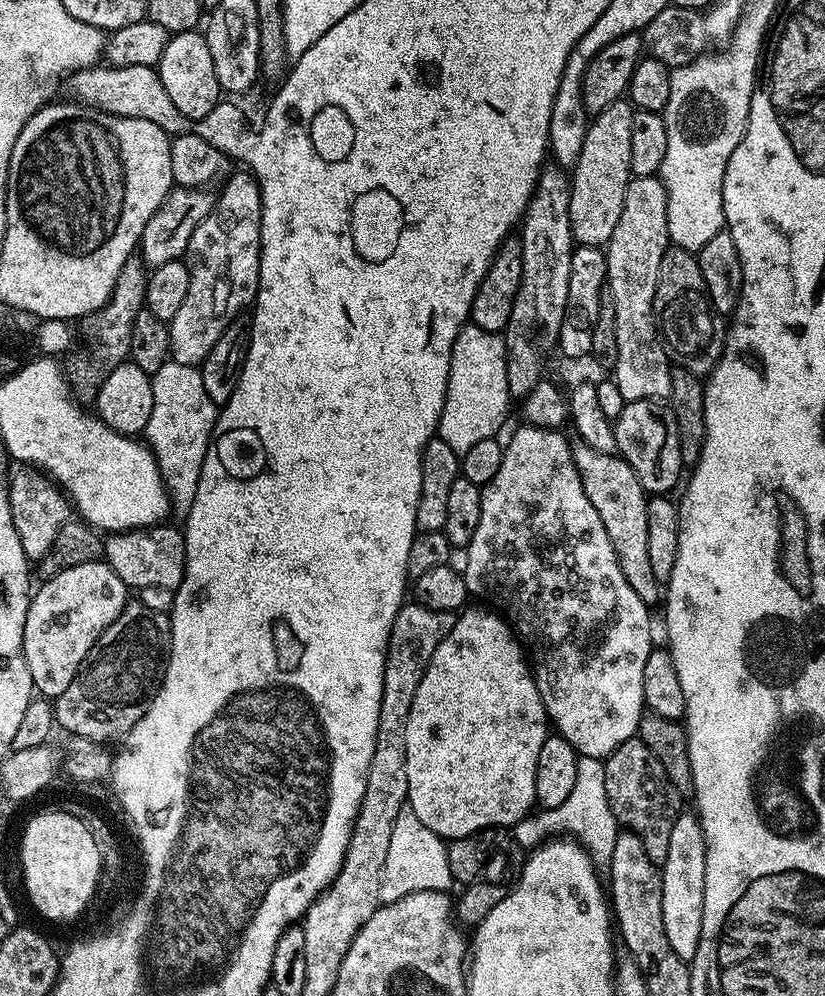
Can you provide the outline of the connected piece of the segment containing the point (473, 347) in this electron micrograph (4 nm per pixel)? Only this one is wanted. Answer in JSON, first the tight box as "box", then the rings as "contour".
{"box":[438,323,508,457],"contour":[[[467,323],[458,334],[450,358],[450,378],[446,386],[446,402],[442,406],[438,439],[462,457],[466,450],[483,440],[491,440],[508,416],[508,379],[506,378],[506,346],[501,333],[482,330]]]}

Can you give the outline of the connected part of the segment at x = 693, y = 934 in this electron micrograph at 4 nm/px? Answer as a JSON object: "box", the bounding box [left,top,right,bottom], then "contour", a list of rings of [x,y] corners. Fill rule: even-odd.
{"box":[662,811,706,962],"contour":[[[681,811],[670,834],[670,850],[662,865],[662,926],[666,926],[666,939],[674,954],[686,962],[698,954],[702,934],[702,906],[706,882],[706,846],[699,815]]]}

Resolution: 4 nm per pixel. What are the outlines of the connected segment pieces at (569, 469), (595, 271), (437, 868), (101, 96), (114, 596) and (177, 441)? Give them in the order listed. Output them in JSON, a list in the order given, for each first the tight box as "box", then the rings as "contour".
[{"box":[462,426,654,758],"contour":[[[523,426],[512,436],[512,441],[507,441],[504,457],[502,458],[502,466],[498,466],[498,474],[494,474],[494,478],[488,484],[483,485],[480,497],[482,498],[482,518],[478,518],[478,530],[474,530],[474,538],[468,543],[466,549],[466,555],[468,555],[468,565],[462,568],[462,575],[466,586],[468,587],[469,593],[473,597],[485,596],[489,600],[489,605],[495,606],[497,609],[505,608],[508,611],[507,619],[514,625],[515,631],[518,633],[519,639],[523,641],[528,648],[532,651],[530,655],[530,668],[536,678],[536,692],[542,698],[544,703],[544,711],[547,719],[550,721],[557,733],[564,737],[566,742],[570,742],[576,747],[577,753],[580,756],[598,756],[606,758],[609,756],[615,748],[622,746],[622,742],[633,739],[637,735],[640,727],[640,717],[644,715],[646,709],[644,707],[644,691],[642,690],[642,670],[646,667],[646,658],[652,653],[654,647],[654,641],[652,641],[652,620],[648,617],[650,612],[649,605],[642,602],[642,598],[638,598],[638,594],[634,594],[634,589],[630,586],[630,582],[626,582],[626,574],[622,574],[622,566],[618,566],[618,558],[614,554],[614,546],[610,546],[610,538],[606,538],[606,526],[602,526],[602,518],[598,518],[598,510],[594,510],[594,506],[590,506],[590,498],[586,498],[586,490],[582,490],[582,478],[578,474],[576,469],[576,463],[572,457],[572,444],[570,440],[567,440],[563,435],[565,434],[560,430],[553,430],[543,426]]]},{"box":[558,244,608,360],"contour":[[[582,244],[572,249],[570,258],[570,282],[566,294],[566,310],[560,327],[558,352],[572,360],[593,355],[598,344],[600,326],[600,299],[602,288],[608,282],[608,257],[603,247],[594,244]]]},{"box":[380,808,453,904],"contour":[[[401,808],[398,818],[394,818],[394,831],[390,833],[390,847],[386,850],[386,866],[380,883],[380,903],[392,904],[415,892],[448,892],[453,884],[445,841],[434,834],[430,826],[424,825],[411,808]]]},{"box":[70,66,194,138],"contour":[[[100,66],[91,68],[82,68],[79,72],[72,73],[70,83],[72,88],[77,92],[79,99],[85,105],[91,106],[103,112],[109,112],[112,116],[125,116],[126,118],[146,118],[154,122],[170,138],[185,136],[188,132],[193,131],[194,122],[174,106],[174,101],[170,99],[170,94],[166,94],[166,86],[162,86],[159,71],[155,67],[147,68],[146,66],[126,66],[125,68],[109,67],[108,72],[103,72]]]},{"box":[22,560,130,698],"contour":[[[100,560],[62,570],[62,574],[49,576],[43,583],[28,601],[22,646],[33,689],[41,697],[55,698],[74,682],[74,674],[78,674],[86,654],[90,654],[106,626],[122,614],[130,600],[130,589],[107,562]]]},{"box":[146,359,218,514],"contour":[[[169,359],[167,364],[151,373],[151,378],[154,406],[150,410],[146,442],[156,455],[175,511],[187,514],[194,502],[194,494],[198,494],[198,478],[202,474],[206,450],[212,441],[218,406],[210,394],[206,394],[206,385],[202,383],[202,374],[197,365],[179,364],[177,360]]]}]

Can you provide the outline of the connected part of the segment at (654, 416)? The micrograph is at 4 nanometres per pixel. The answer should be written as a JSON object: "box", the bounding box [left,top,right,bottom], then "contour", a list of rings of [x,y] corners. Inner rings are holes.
{"box":[612,400,685,494],"contour":[[[629,400],[622,414],[614,421],[612,429],[616,439],[616,452],[620,459],[634,470],[638,482],[642,482],[645,493],[668,494],[676,483],[679,485],[680,471],[685,471],[682,451],[679,450],[678,426],[671,411],[650,400]]]}

